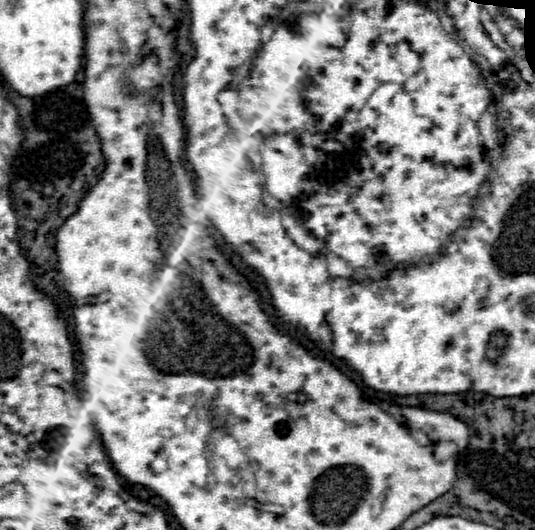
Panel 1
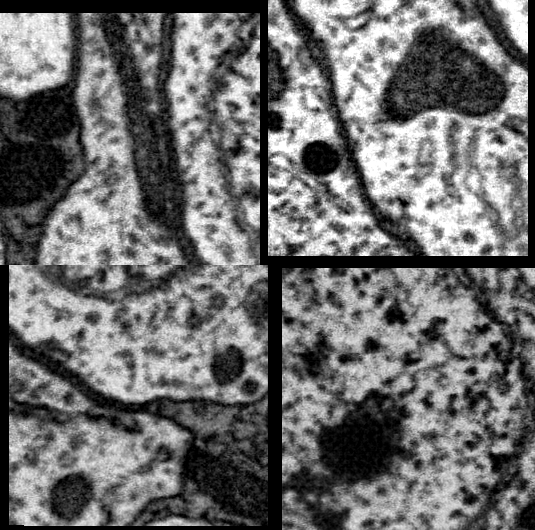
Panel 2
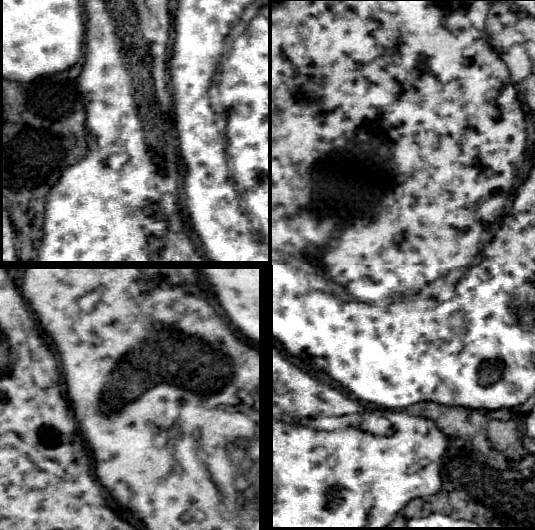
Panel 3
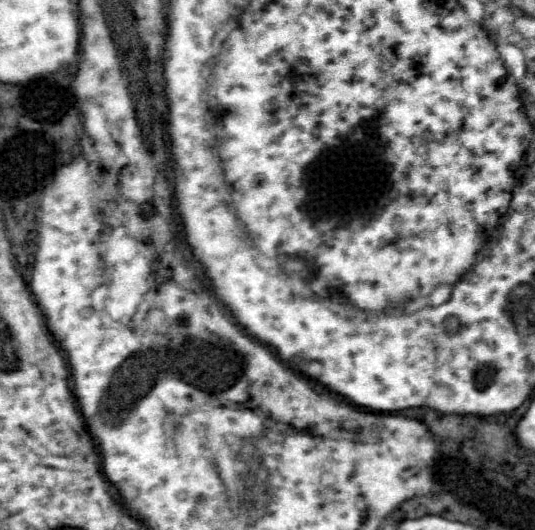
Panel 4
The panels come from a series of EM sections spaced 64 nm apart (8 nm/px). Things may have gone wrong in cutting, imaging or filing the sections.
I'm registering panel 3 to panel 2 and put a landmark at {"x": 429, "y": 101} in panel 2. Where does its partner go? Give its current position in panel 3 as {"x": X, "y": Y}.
{"x": 160, "y": 380}

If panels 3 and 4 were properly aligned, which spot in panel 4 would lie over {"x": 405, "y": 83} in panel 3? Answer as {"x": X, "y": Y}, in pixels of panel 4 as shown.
{"x": 401, "y": 83}

